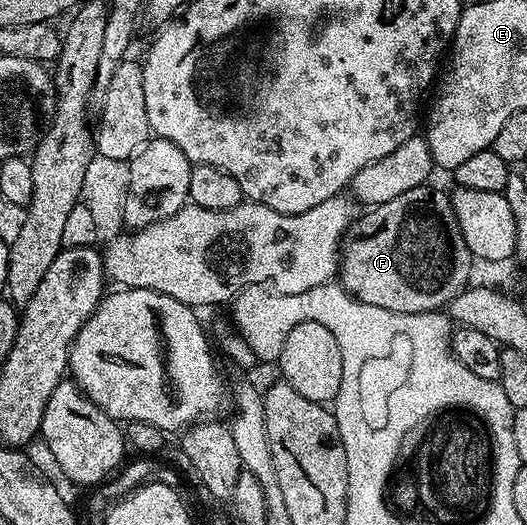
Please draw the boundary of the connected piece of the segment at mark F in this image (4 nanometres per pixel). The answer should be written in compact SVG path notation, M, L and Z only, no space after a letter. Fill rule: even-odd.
M422 184L396 199L373 206L350 226L336 277L342 288L358 301L397 313L433 313L445 310L450 301L471 284L472 258L450 202L450 193L429 187Z

